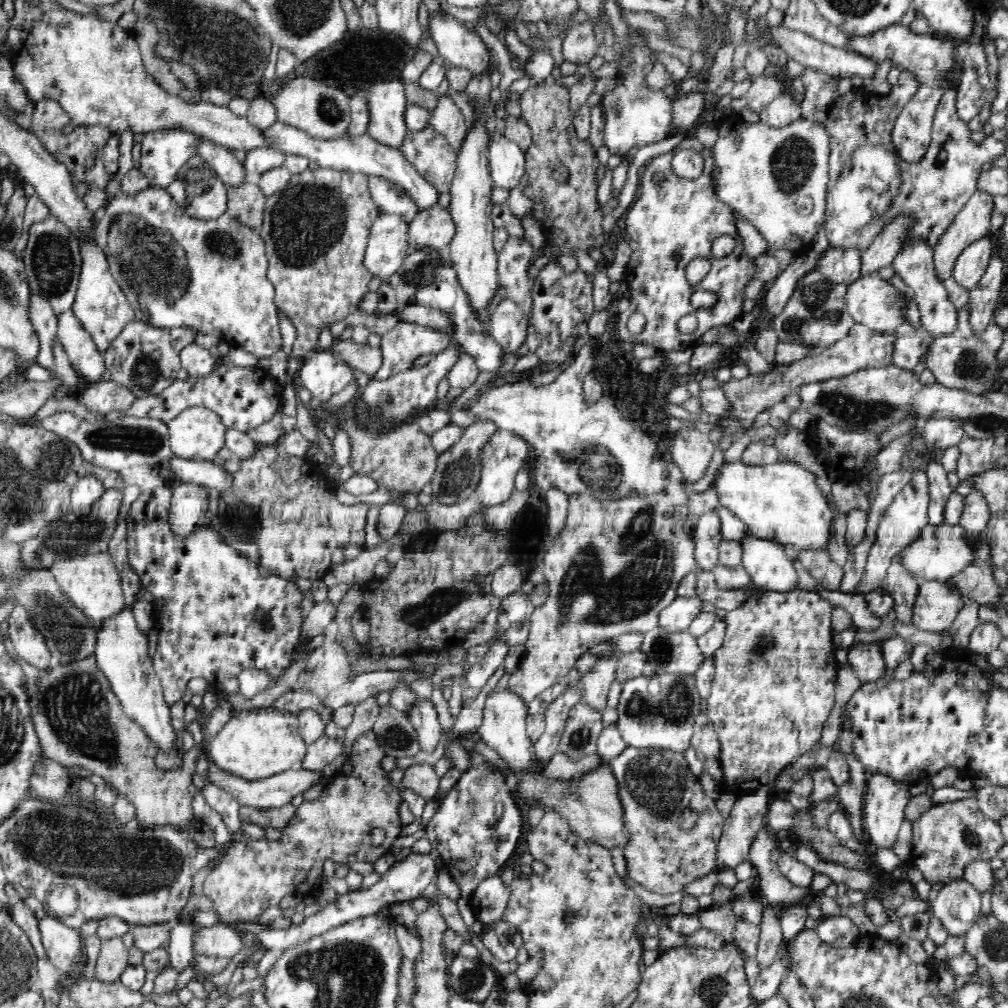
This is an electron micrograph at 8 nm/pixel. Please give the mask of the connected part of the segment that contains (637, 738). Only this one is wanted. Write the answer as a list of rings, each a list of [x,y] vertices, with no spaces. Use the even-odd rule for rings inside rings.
[[[654,674],[653,677],[640,675],[630,678],[622,685],[622,695],[618,704],[618,722],[614,726],[628,747],[644,749],[672,750],[682,754],[690,748],[696,716],[699,716],[701,697],[694,674],[692,676]]]

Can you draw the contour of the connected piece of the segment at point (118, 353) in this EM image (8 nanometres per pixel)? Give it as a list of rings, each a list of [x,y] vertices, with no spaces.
[[[134,320],[123,328],[104,352],[106,369],[110,370],[111,378],[126,387],[136,399],[150,394],[160,394],[176,380],[176,374],[182,368],[180,350],[194,344],[198,333],[183,326],[156,328],[149,323]]]

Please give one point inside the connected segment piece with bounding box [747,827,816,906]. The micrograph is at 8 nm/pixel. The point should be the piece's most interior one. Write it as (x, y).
(776, 888)

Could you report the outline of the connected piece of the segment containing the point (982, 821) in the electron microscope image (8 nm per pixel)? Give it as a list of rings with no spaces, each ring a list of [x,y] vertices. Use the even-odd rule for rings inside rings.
[[[977,797],[933,804],[913,823],[911,862],[931,886],[948,884],[964,878],[968,862],[983,860],[989,863],[1006,843],[1000,826],[981,811]]]

